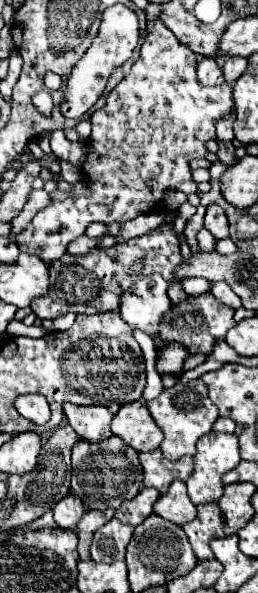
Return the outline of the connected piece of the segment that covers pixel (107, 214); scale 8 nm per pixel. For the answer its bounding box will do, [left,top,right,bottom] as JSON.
[16,20,234,264]

